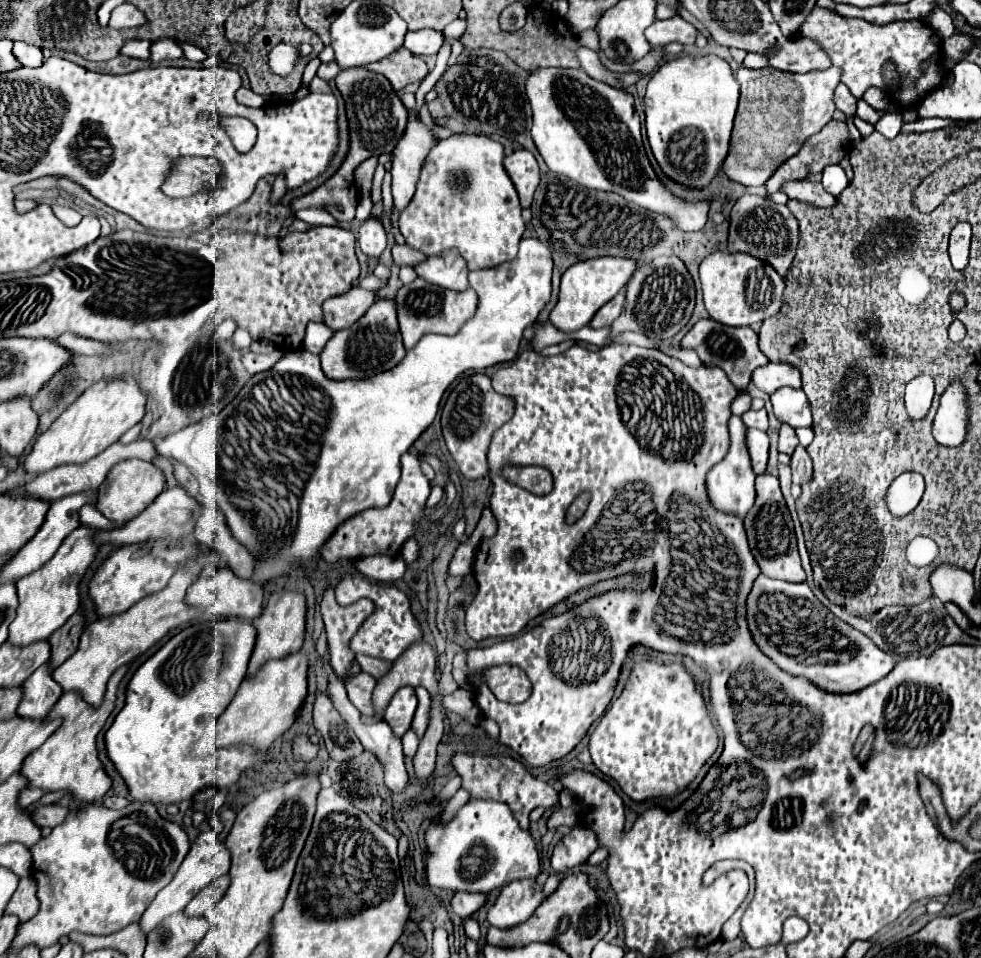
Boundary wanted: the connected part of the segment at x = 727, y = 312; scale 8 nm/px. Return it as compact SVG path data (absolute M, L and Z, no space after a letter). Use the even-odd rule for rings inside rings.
M715 251L703 259L699 267L701 285L703 285L703 301L711 319L723 325L753 325L757 321L765 321L771 315L777 315L783 307L783 277L767 263L747 255L747 253L729 253ZM747 281L749 281L749 305L747 305Z

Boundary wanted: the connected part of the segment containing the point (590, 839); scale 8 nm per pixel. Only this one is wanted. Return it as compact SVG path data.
M575 827L571 833L555 846L550 864L555 873L567 873L575 865L583 863L595 849L597 849L597 837L593 831L585 827Z

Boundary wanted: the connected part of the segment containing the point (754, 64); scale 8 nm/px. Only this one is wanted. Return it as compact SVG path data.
M771 45L767 51L763 51L763 53L747 53L747 57L743 59L743 67L747 67L747 69L763 69L763 67L767 67L769 65L769 59L771 59L771 55L775 55L775 51L777 51L777 47L775 45Z

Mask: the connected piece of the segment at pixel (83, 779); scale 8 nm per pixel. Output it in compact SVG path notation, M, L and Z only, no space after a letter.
M127 665L121 667L111 677L111 681L107 685L105 699L103 699L101 707L97 707L97 709L85 705L77 693L63 693L61 695L61 699L55 703L55 707L45 717L47 721L63 719L61 727L41 745L41 749L33 751L33 755L29 755L29 759L25 759L25 767L21 769L21 775L27 779L29 789L43 789L47 793L67 791L67 793L71 793L73 799L79 799L85 803L93 803L93 801L103 799L103 795L111 787L111 779L107 777L101 761L97 759L95 739L115 707L115 691L117 691L117 685L125 673L127 673Z

